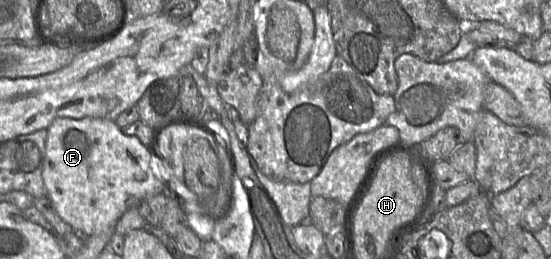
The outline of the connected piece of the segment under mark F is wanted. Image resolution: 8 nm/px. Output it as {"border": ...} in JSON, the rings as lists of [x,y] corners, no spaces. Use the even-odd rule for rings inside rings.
{"border":[[[56,118],[47,128],[42,178],[46,196],[56,213],[83,237],[99,234],[110,224],[117,223],[129,208],[161,193],[161,184],[152,171],[146,147],[137,137],[125,135],[115,121],[102,118]]]}

